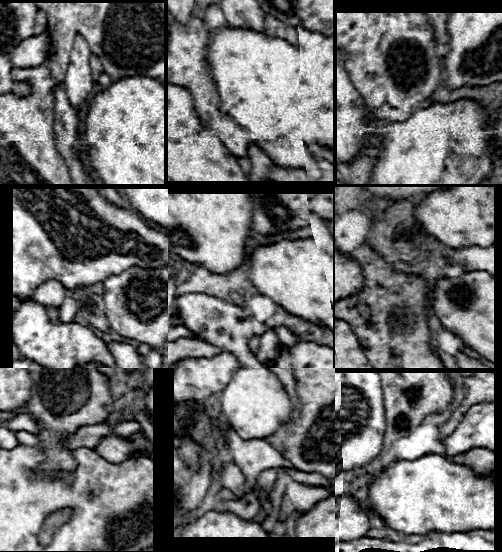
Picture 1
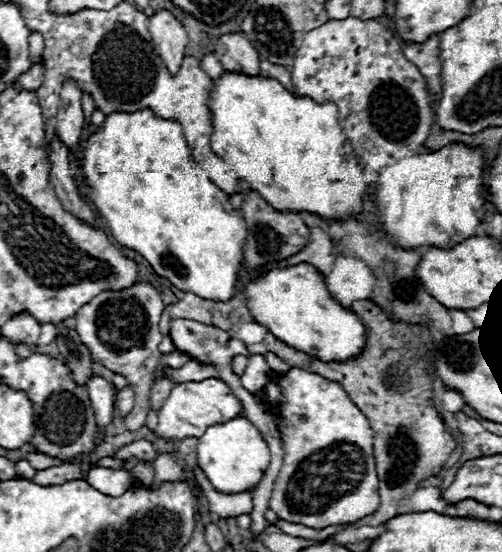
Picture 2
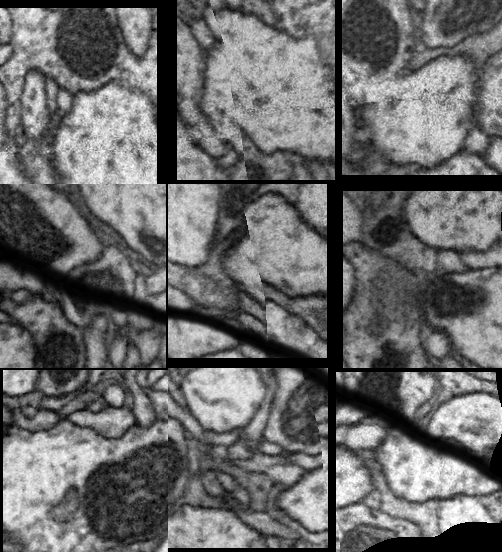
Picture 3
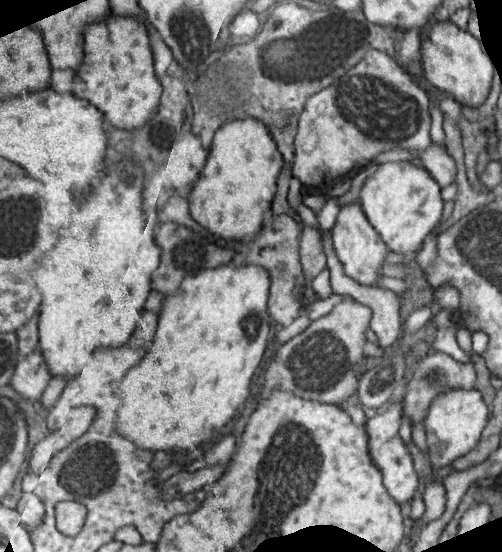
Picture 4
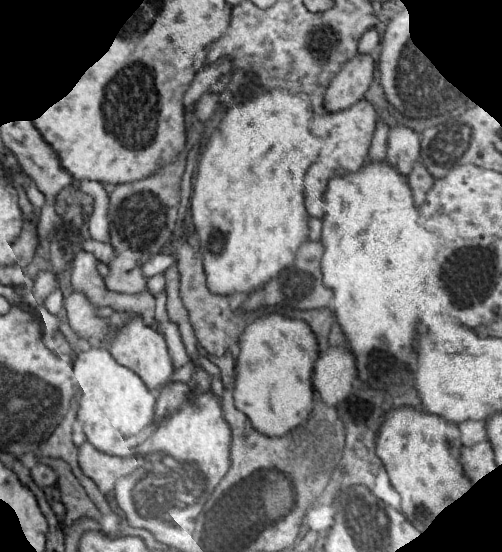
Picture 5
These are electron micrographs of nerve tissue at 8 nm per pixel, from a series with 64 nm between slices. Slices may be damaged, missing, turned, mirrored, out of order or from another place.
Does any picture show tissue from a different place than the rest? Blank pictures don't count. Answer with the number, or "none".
none

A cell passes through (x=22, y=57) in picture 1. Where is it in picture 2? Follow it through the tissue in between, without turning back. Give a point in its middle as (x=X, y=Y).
(x=33, y=80)

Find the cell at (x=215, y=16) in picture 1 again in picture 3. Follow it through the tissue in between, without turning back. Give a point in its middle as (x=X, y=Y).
(x=206, y=39)

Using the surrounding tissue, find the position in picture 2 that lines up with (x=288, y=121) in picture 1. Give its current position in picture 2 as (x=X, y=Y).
(x=277, y=158)

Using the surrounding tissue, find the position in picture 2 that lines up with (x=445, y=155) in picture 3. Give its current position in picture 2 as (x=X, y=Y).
(x=466, y=235)

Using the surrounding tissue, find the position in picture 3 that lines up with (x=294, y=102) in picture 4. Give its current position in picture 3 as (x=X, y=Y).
(x=350, y=355)

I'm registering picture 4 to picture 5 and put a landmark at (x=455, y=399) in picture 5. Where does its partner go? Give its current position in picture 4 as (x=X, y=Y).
(x=66, y=113)

